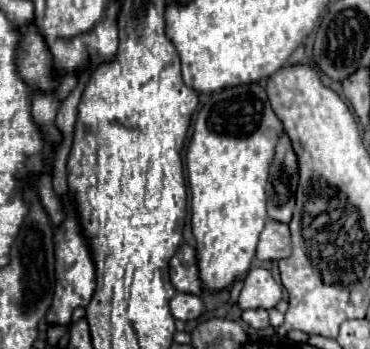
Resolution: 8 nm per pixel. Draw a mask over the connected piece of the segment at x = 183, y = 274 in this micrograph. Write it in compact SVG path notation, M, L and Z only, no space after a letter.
M182 244L174 258L170 260L170 280L178 292L188 292L194 296L202 294L202 280L198 274L198 260L196 252Z

